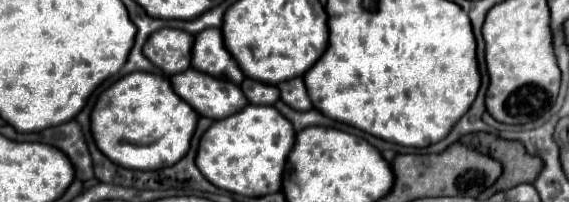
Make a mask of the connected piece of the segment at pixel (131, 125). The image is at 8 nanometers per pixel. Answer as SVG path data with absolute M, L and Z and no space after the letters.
M129 73L115 81L111 87L107 87L99 97L91 111L91 133L95 139L95 145L99 151L111 159L113 163L125 167L125 169L161 169L171 167L177 163L187 151L189 141L197 125L197 113L173 93L173 87L169 79L155 75L155 73Z

